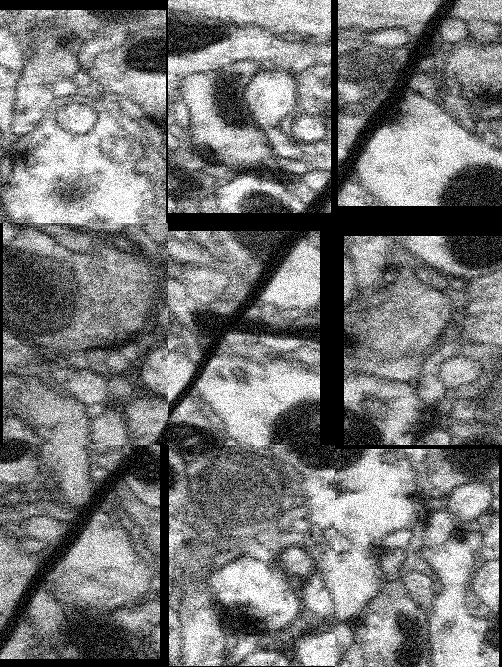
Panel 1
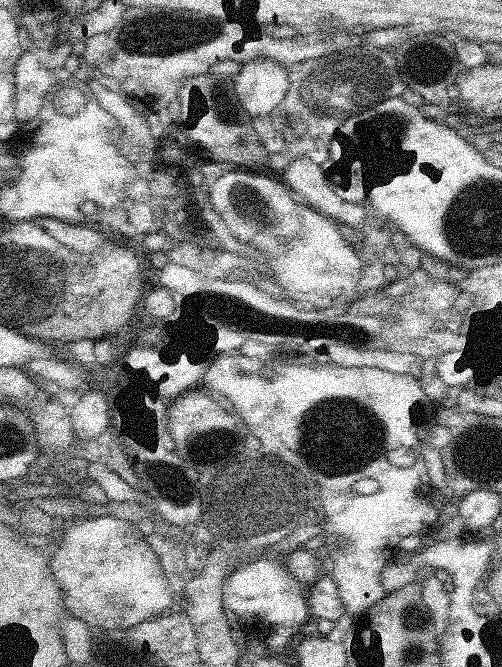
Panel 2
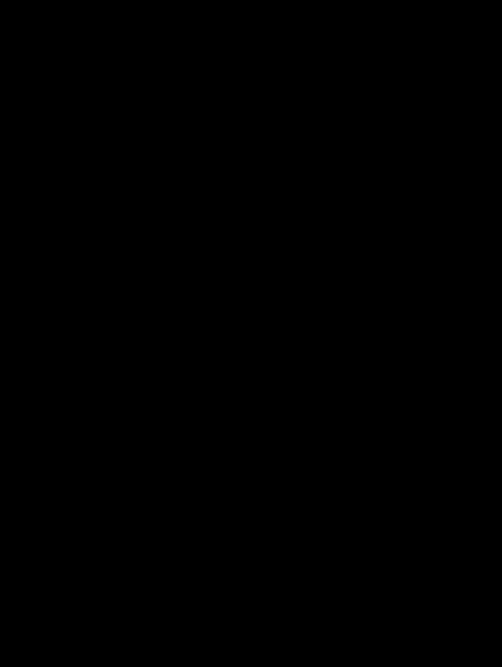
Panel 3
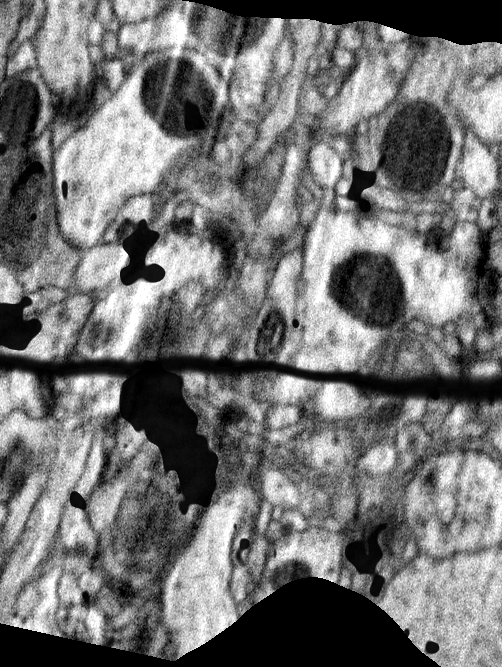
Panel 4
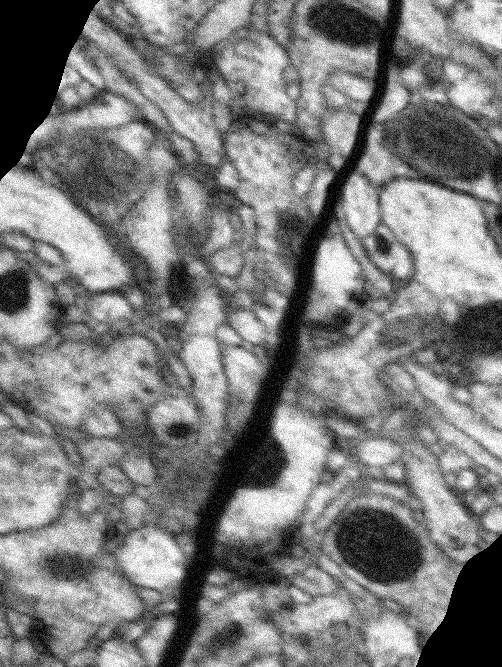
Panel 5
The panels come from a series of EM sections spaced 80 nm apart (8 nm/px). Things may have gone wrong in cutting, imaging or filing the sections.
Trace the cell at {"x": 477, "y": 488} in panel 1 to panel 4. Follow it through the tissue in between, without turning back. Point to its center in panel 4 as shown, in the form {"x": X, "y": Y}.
{"x": 479, "y": 168}

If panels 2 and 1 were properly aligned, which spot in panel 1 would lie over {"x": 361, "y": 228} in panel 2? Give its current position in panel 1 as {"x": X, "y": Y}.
{"x": 345, "y": 199}

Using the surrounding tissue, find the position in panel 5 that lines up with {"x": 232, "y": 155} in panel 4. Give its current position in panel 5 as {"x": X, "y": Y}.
{"x": 417, "y": 368}

